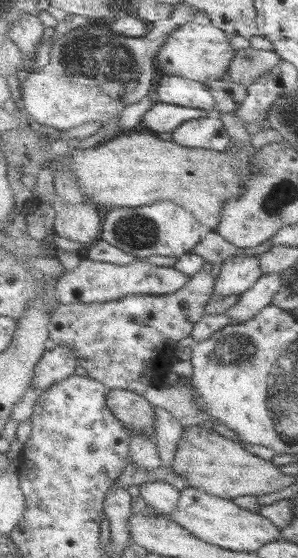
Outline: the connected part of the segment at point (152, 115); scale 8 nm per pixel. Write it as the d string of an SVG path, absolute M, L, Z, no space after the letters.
M160 101L145 113L142 122L154 132L174 134L184 123L206 117L210 117L208 110Z

